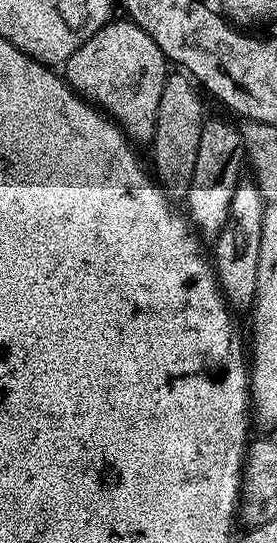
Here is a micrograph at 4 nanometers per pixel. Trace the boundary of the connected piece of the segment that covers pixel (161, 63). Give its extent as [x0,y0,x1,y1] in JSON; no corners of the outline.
[64,19,168,142]

